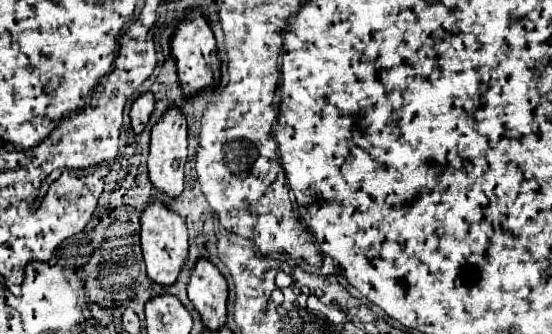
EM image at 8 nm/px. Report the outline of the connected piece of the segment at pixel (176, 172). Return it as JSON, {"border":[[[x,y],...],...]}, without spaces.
{"border":[[[170,105],[168,111],[160,117],[160,121],[152,127],[152,141],[148,155],[148,173],[152,185],[172,197],[178,197],[184,189],[184,163],[186,163],[186,117],[176,105]]]}

